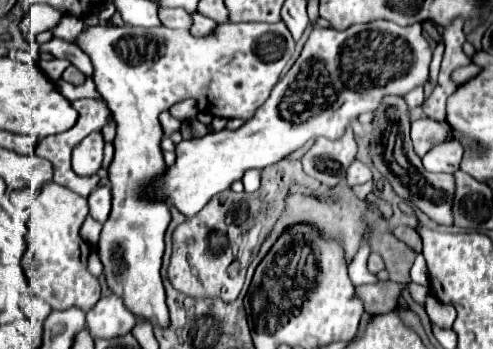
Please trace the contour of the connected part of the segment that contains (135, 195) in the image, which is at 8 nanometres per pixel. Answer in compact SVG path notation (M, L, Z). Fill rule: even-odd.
M242 22L220 24L212 36L194 38L186 30L120 26L86 26L76 38L78 48L86 52L94 66L94 84L112 110L116 122L114 160L108 168L112 186L112 212L106 220L98 252L104 264L108 288L144 320L168 326L166 292L160 276L164 256L164 234L172 222L170 204L152 198L152 186L164 176L160 112L172 104L196 98L198 110L222 116L250 120L266 102L288 60L294 54L294 38L280 22ZM124 38L124 56L122 56ZM140 44L140 62L138 62Z

